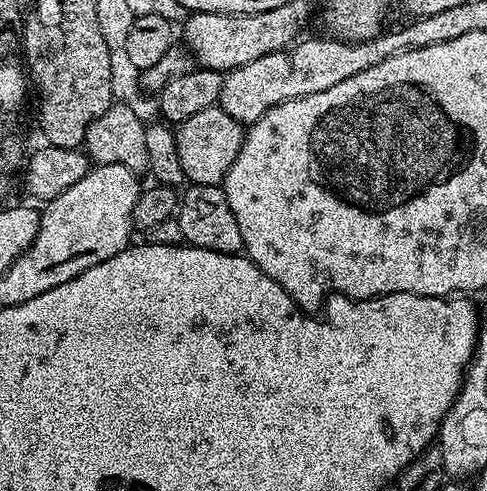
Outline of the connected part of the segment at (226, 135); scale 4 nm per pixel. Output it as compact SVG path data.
M214 105L179 123L176 130L178 160L182 160L185 179L194 186L219 186L230 172L244 143L245 127L234 116L226 116L220 105Z

